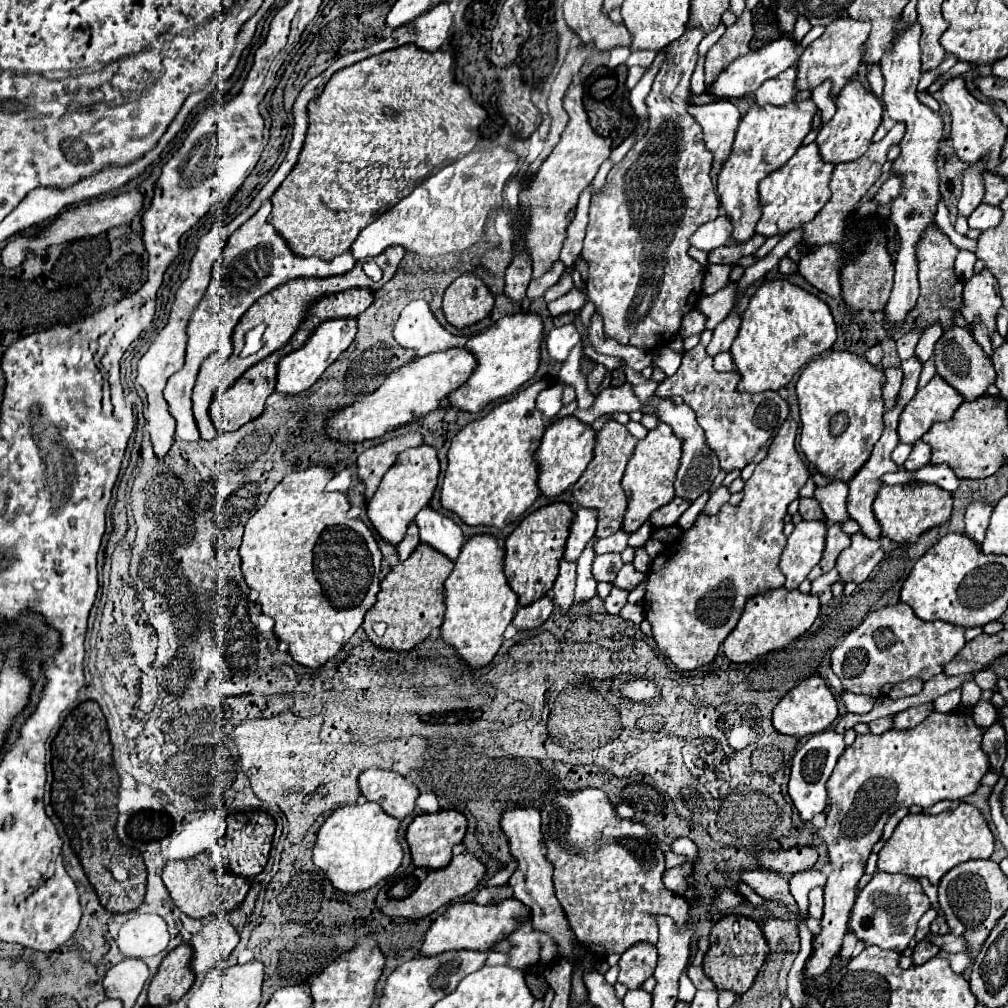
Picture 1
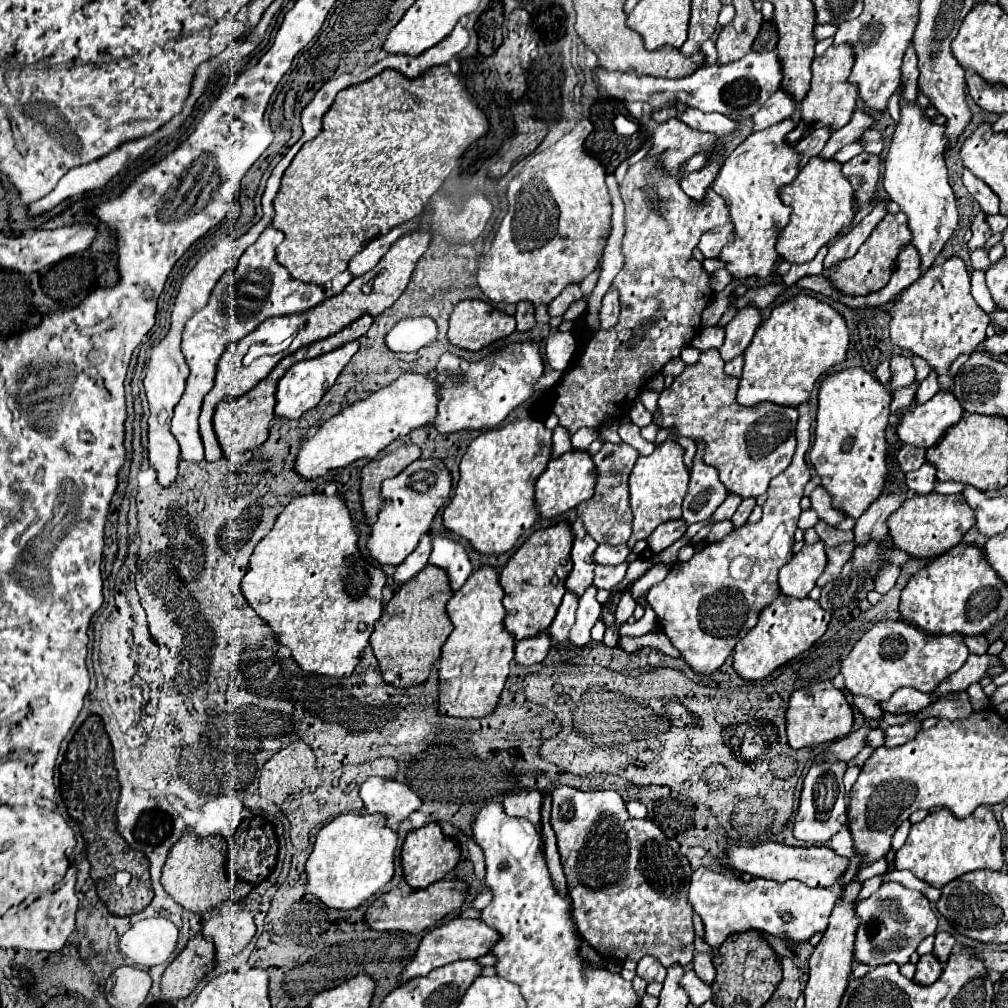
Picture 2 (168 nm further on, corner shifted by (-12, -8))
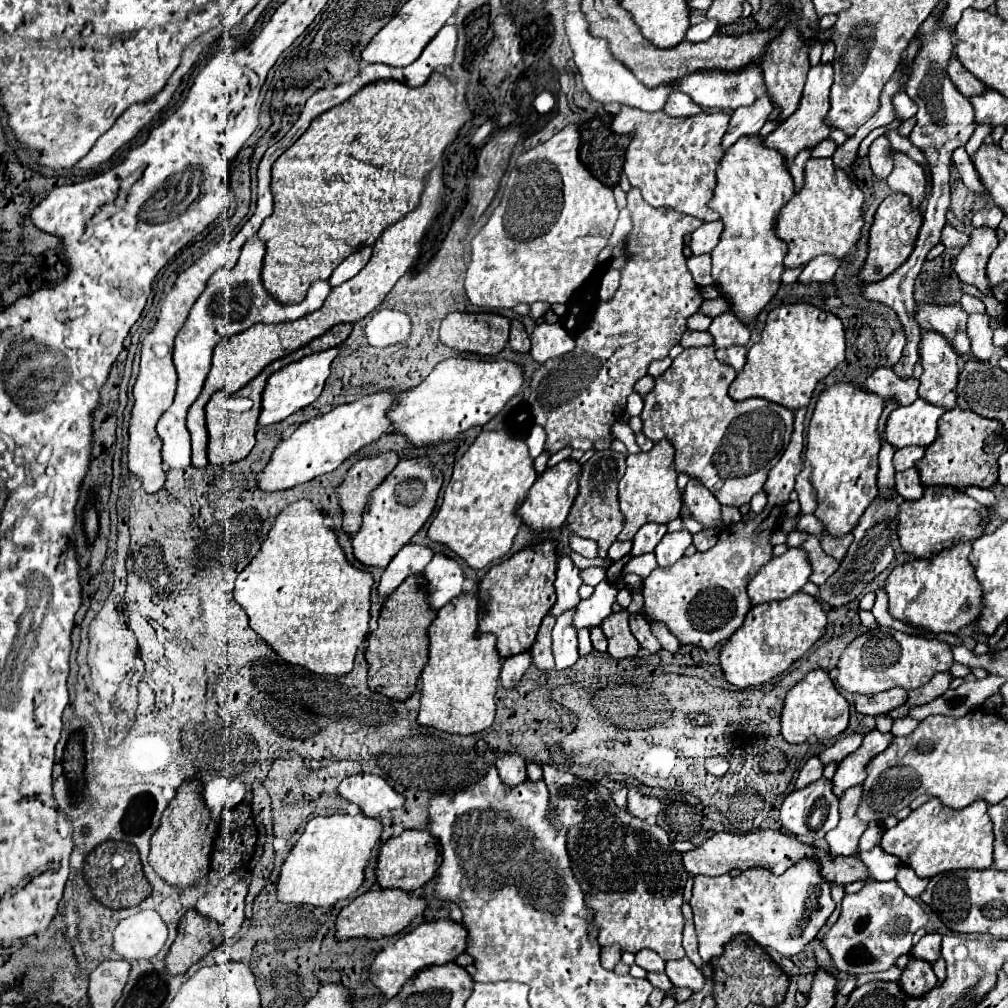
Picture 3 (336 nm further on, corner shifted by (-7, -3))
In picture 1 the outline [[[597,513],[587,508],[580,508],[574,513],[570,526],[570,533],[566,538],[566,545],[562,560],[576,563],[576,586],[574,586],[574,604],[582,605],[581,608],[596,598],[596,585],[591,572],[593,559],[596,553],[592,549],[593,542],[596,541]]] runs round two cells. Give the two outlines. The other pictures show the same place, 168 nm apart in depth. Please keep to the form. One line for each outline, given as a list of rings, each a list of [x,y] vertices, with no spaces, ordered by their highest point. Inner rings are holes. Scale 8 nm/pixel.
[[[580,508],[577,513],[574,513],[562,560],[570,562],[570,564],[576,563],[585,546],[588,546],[589,541],[593,540],[593,536],[595,536],[596,515],[596,512],[587,508]]]
[[[593,536],[593,540],[589,541],[588,546],[585,546],[581,556],[576,561],[576,586],[574,586],[574,604],[582,605],[581,608],[596,598],[596,585],[598,581],[594,580],[591,572],[591,566],[593,566],[593,559],[596,553],[592,549],[593,542],[596,541],[596,536]]]

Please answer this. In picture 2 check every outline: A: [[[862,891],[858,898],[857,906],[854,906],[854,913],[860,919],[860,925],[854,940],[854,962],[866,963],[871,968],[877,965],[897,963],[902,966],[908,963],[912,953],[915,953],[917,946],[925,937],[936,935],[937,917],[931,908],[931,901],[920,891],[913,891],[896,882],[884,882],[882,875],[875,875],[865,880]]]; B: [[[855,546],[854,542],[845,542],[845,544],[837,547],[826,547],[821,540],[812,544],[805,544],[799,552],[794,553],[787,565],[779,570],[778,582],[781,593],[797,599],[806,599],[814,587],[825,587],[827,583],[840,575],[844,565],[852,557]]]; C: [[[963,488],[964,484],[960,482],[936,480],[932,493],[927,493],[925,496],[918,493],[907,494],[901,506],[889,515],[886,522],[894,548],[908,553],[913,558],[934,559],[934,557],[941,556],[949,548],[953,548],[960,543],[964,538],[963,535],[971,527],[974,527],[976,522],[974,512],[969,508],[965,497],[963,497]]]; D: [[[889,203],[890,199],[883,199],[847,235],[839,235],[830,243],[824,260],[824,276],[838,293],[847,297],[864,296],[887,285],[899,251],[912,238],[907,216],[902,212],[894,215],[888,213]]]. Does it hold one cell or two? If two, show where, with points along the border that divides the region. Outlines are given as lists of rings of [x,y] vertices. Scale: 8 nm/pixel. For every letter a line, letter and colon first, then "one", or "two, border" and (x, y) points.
A: two, border (884, 882), (867, 898), (858, 900)
B: two, border (826, 547), (827, 562), (822, 573), (815, 581), (816, 585)
C: two, border (934, 492), (948, 493), (961, 494)
D: two, border (887, 212), (860, 244), (856, 252), (846, 259), (841, 259), (834, 263), (825, 271)

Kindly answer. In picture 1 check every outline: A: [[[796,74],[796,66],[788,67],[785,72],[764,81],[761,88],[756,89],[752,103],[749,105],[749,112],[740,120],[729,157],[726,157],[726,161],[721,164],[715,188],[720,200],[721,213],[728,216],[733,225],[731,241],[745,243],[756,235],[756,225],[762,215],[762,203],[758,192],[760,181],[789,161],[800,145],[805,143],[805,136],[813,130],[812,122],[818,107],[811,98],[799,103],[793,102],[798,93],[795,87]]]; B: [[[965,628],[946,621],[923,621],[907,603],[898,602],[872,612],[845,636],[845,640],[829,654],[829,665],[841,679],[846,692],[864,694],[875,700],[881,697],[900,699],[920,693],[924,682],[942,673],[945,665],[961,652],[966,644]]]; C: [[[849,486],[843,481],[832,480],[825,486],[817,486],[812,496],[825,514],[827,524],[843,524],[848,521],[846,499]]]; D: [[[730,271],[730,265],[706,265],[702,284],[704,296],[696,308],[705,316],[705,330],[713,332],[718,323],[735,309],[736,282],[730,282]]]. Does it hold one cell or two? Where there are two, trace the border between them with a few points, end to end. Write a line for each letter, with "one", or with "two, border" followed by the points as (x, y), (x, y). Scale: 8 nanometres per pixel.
A: two, border (792, 102), (781, 105), (765, 104), (763, 106), (752, 103)
B: two, border (924, 681), (917, 677), (906, 678), (897, 682), (888, 691), (888, 695)
C: one
D: two, border (729, 281), (723, 288), (713, 294), (704, 296)

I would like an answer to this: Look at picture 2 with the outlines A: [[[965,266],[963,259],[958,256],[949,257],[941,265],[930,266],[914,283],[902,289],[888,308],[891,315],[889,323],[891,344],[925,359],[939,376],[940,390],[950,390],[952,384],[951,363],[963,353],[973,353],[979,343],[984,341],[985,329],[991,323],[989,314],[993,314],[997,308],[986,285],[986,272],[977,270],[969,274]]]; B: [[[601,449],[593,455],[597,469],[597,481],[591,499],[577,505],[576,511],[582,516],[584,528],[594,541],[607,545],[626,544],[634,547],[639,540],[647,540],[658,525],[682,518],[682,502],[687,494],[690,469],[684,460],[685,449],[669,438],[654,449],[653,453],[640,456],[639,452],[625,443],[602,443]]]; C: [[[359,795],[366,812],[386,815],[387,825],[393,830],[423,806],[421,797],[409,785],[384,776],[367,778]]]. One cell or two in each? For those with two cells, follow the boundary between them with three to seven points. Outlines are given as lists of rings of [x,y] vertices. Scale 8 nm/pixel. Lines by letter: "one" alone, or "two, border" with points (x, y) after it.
A: two, border (970, 274), (970, 295), (988, 314)
B: two, border (639, 455), (629, 473), (627, 482), (631, 510), (631, 532), (626, 544)
C: one

